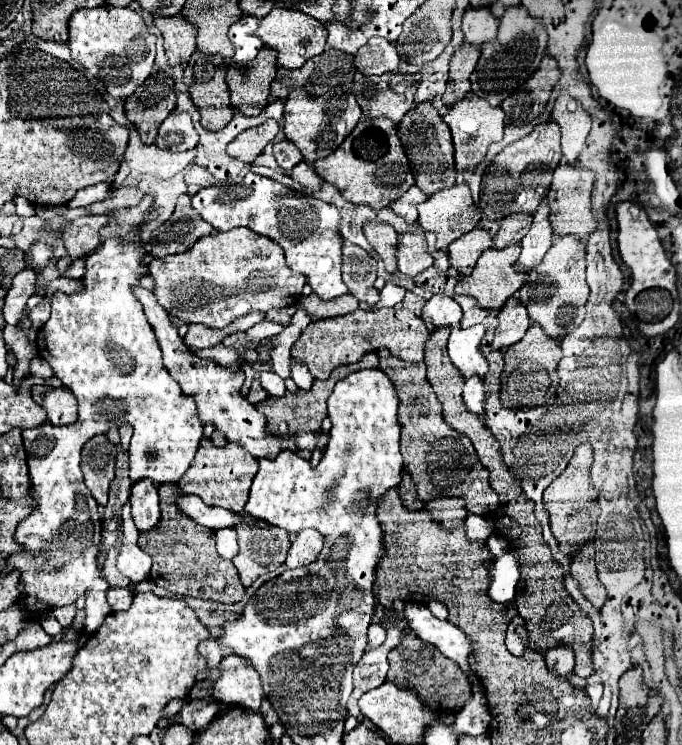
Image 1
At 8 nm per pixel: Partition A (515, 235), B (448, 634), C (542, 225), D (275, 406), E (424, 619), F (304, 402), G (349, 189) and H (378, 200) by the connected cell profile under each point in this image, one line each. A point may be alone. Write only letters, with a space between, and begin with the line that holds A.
A
B E
C
D F
G H

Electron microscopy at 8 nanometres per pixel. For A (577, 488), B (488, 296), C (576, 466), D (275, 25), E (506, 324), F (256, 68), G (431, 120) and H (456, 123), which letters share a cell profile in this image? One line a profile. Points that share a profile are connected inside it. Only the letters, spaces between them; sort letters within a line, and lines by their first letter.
A C
B
D
E
F
G
H

